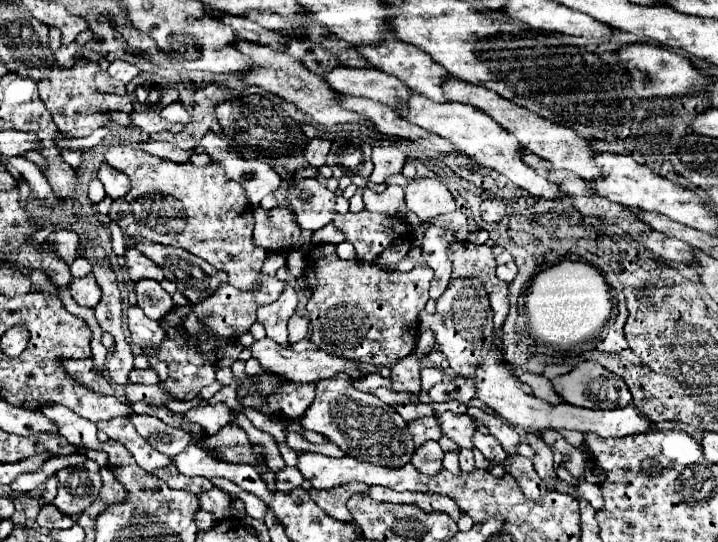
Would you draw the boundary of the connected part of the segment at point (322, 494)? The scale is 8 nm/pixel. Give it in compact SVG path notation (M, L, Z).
M355 482L355 484L343 484L339 488L329 488L329 490L309 490L311 500L315 500L315 504L319 508L323 508L323 512L327 512L331 518L335 520L343 520L343 522L353 522L345 502L351 494L355 492L367 492L367 486L363 482Z

